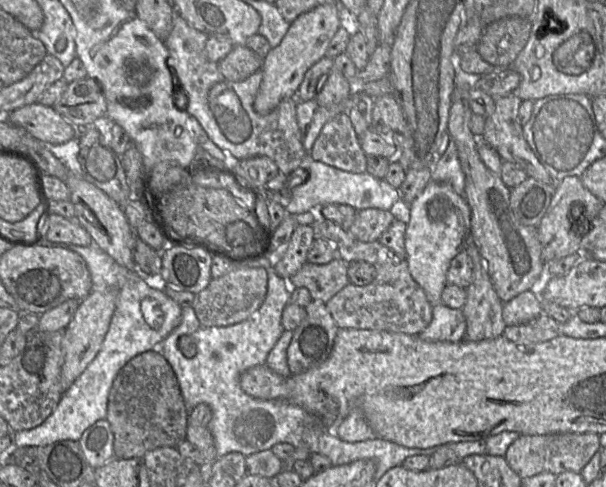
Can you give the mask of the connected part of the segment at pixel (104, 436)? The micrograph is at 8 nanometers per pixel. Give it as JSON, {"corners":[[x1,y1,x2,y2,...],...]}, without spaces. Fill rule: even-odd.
{"corners":[[106,419,98,420,83,432,79,444,92,469,103,466,114,457,113,442,114,435]]}

